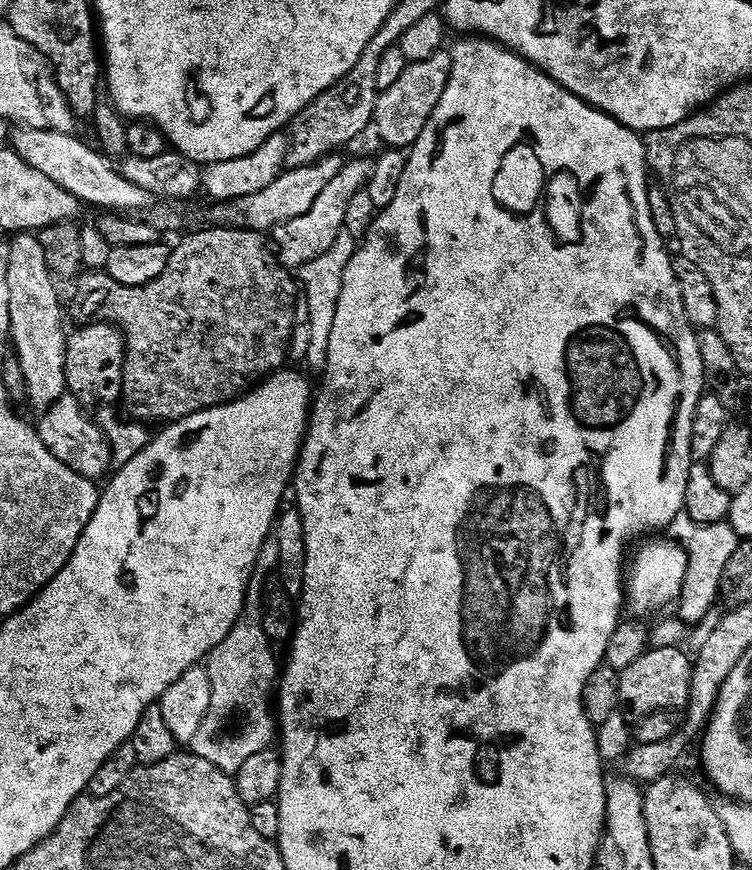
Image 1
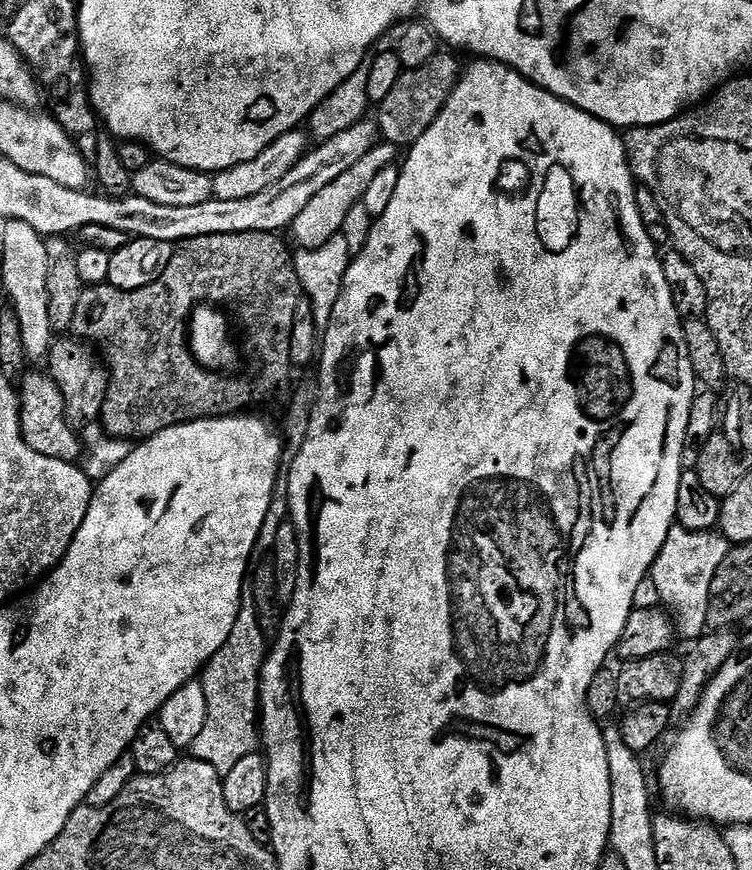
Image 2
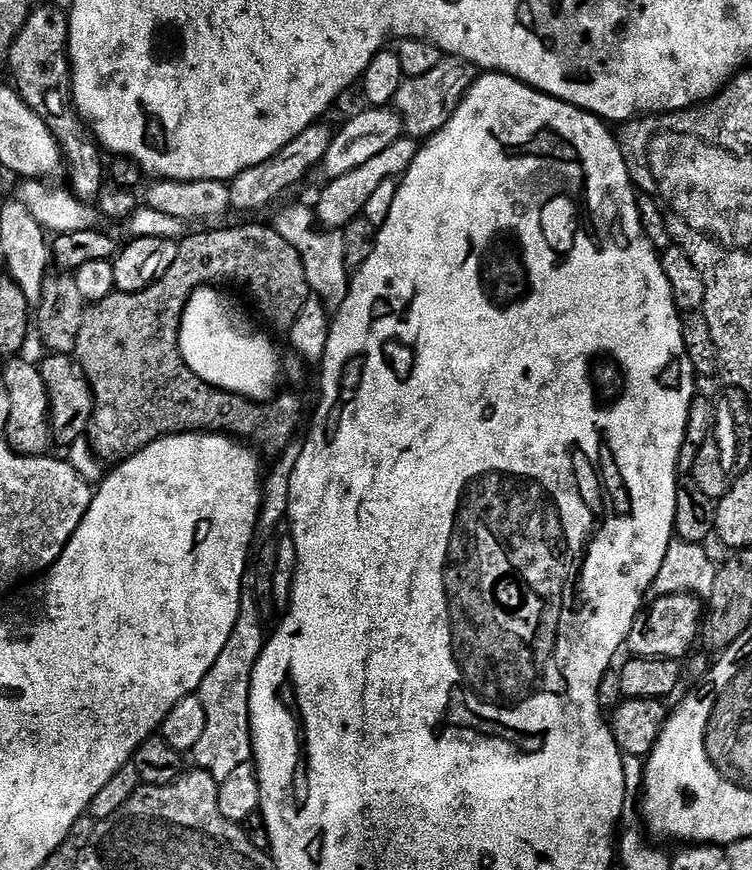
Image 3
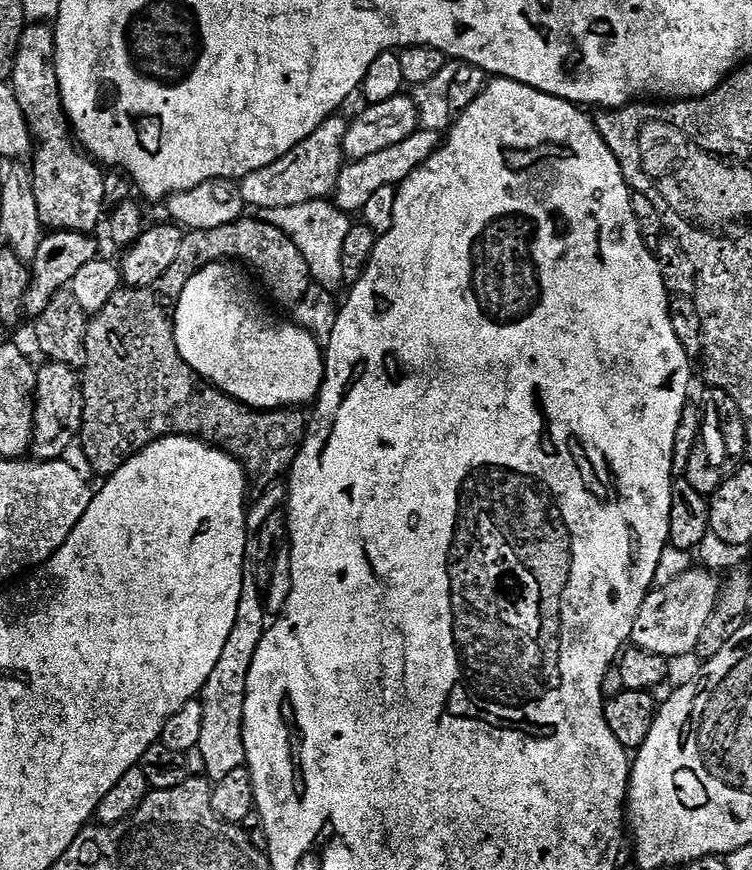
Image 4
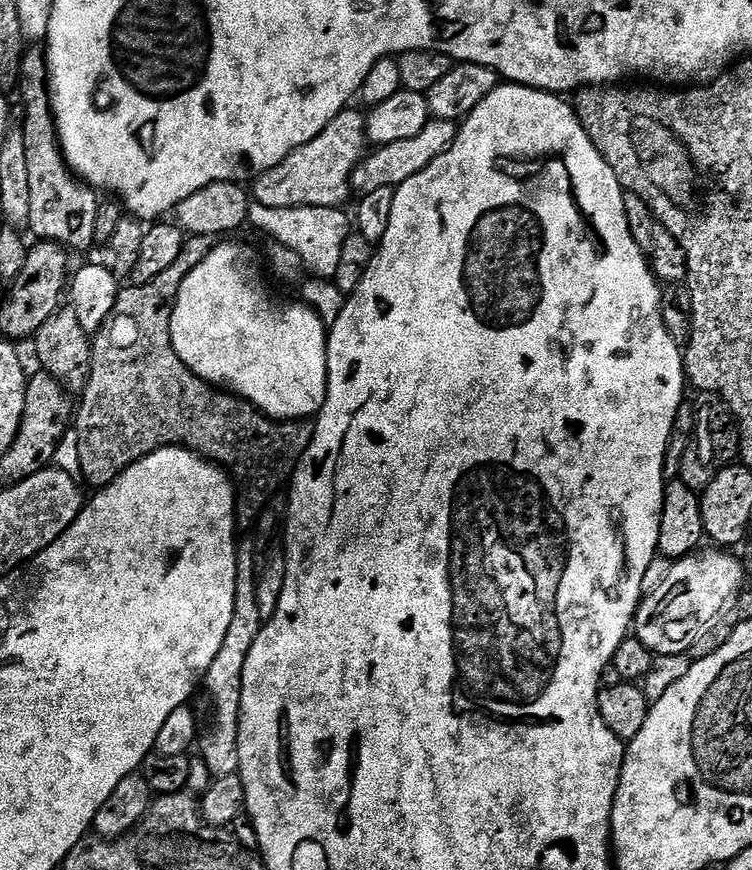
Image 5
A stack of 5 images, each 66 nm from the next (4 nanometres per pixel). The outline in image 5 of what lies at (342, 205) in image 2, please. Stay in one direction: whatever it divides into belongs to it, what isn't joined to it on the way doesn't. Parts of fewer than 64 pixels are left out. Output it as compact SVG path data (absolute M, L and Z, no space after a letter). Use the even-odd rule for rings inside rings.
M431 119L426 127L414 138L406 138L381 145L374 154L369 153L351 175L351 187L360 194L372 193L382 187L398 188L407 184L410 177L421 175L425 169L431 167L433 161L438 160L442 153L448 152L459 135L459 127L453 120Z

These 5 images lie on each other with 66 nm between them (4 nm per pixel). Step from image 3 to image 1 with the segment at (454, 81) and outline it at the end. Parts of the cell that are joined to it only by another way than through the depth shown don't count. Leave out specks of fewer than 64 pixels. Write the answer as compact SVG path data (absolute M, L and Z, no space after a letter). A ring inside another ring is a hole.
M441 50L434 54L434 58L426 58L426 62L409 64L408 69L402 74L402 78L398 78L398 82L394 82L394 86L390 86L390 90L377 95L372 123L374 132L380 135L380 140L384 143L383 147L385 149L411 149L418 142L418 138L423 136L424 129L431 125L434 110L442 102L442 94L446 94L450 74L454 71L453 57L449 53L447 56L446 53L447 51Z

